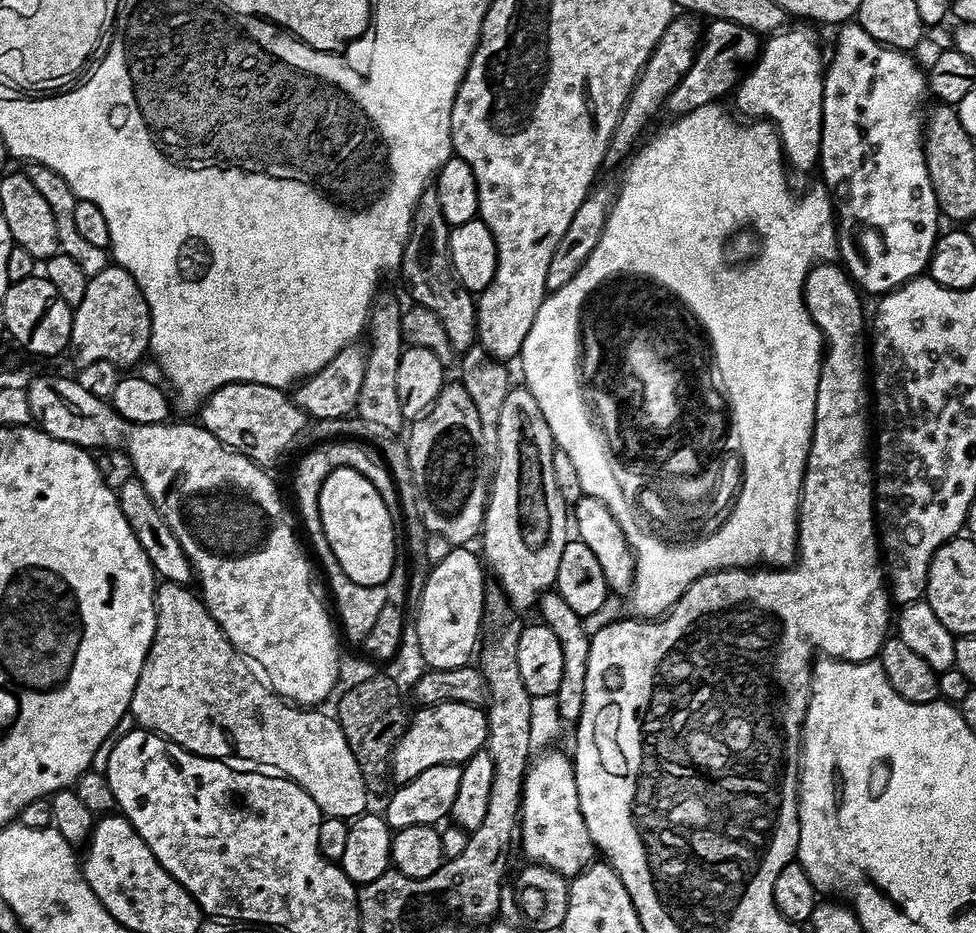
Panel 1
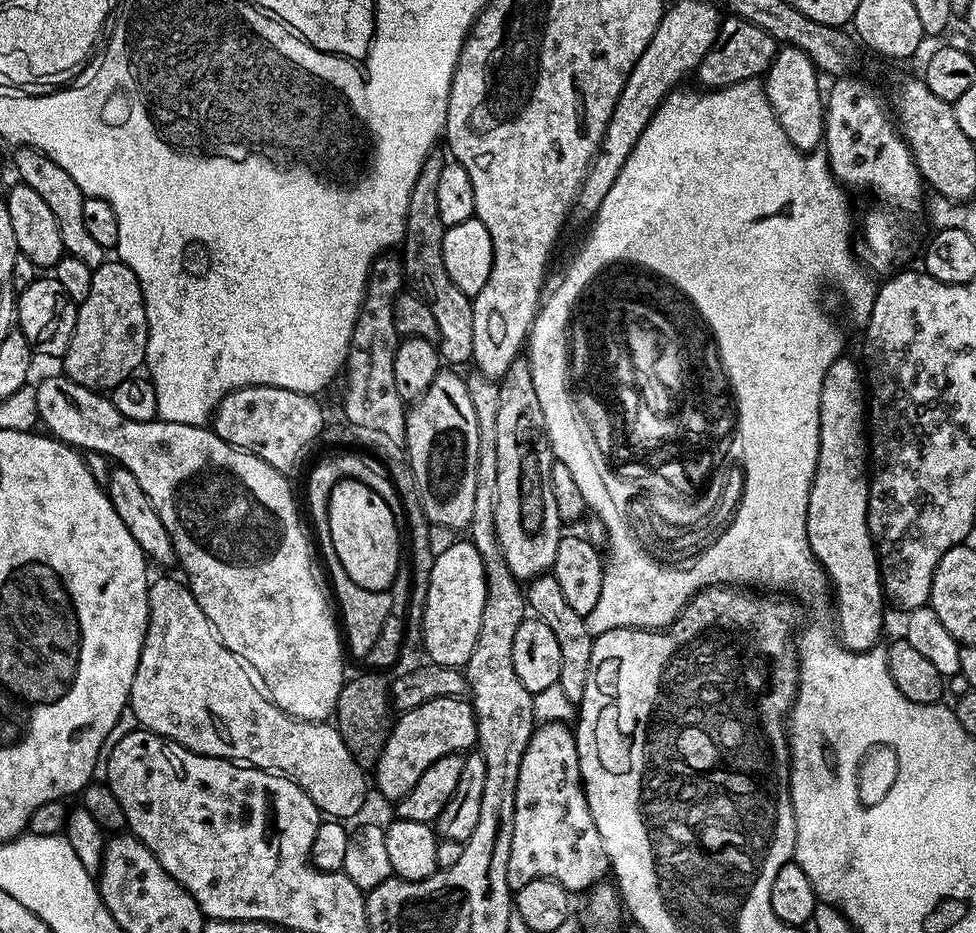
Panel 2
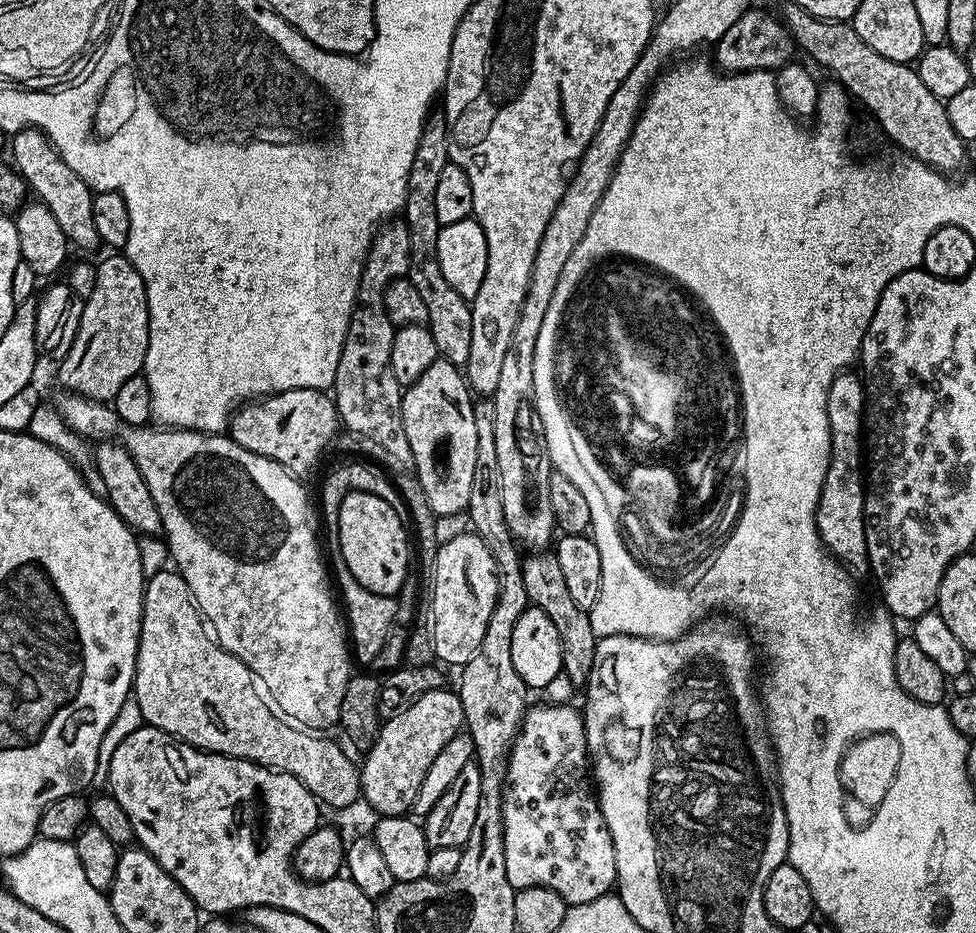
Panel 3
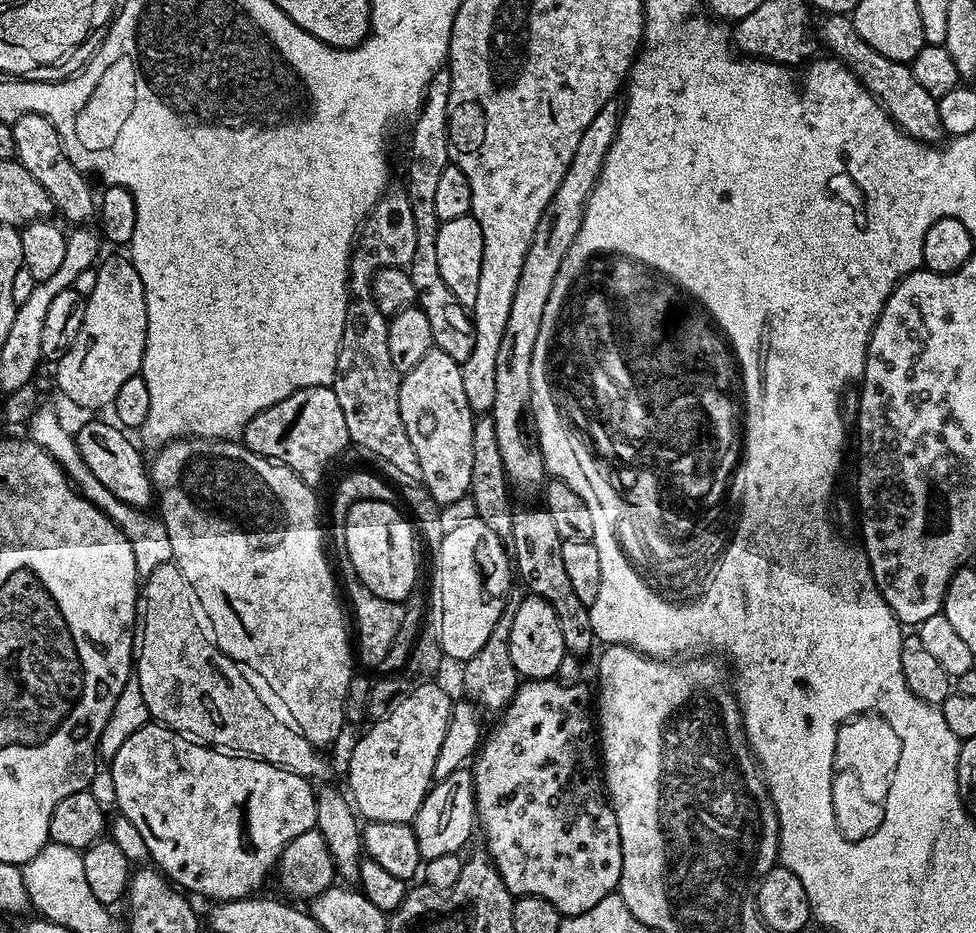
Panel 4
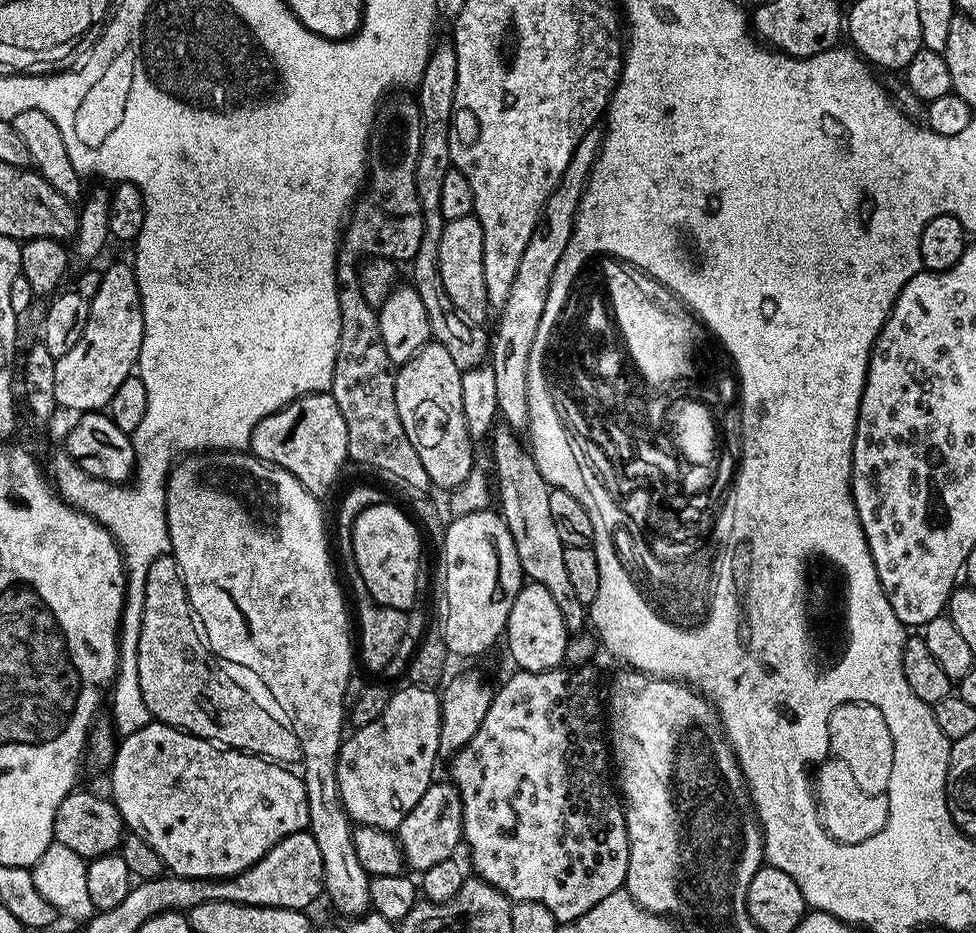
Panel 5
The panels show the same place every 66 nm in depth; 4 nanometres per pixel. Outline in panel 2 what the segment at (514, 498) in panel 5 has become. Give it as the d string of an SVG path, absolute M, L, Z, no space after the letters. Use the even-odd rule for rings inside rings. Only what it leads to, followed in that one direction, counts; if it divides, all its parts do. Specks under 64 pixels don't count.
M551 574L535 576L526 584L526 604L535 619L546 622L554 638L558 638L558 650L562 650L562 663L560 663L560 682L563 693L570 702L579 705L582 694L586 694L586 678L590 678L590 650L594 639L593 633L588 631L585 617L578 614L566 602L558 578Z

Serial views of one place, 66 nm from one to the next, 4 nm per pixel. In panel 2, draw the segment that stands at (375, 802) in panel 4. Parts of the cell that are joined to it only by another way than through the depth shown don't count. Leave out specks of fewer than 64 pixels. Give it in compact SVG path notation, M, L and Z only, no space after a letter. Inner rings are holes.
M434 698L414 706L414 710L401 712L395 717L392 733L388 735L386 746L378 758L374 769L374 788L391 802L398 802L410 790L414 782L438 758L453 754L464 754L476 742L476 715L471 703L464 698Z

